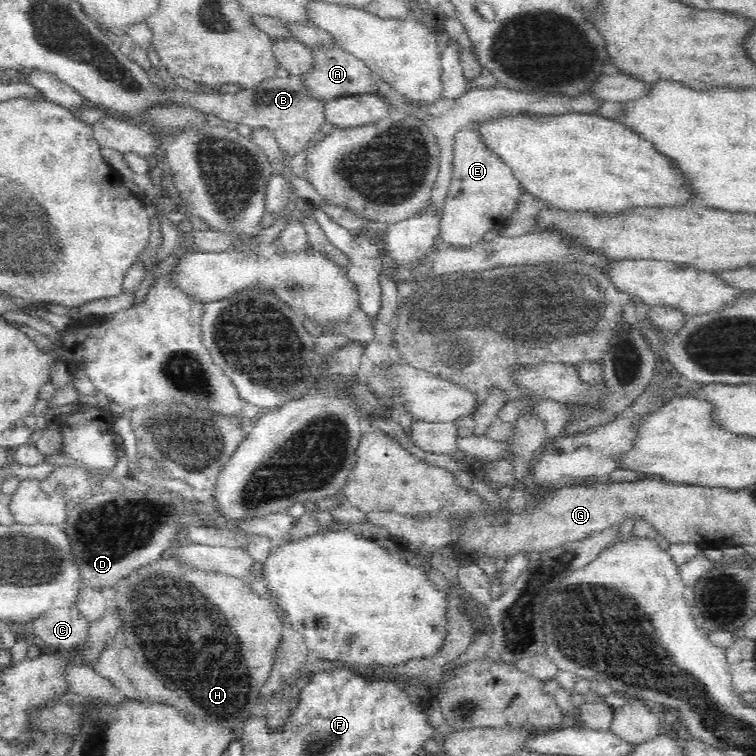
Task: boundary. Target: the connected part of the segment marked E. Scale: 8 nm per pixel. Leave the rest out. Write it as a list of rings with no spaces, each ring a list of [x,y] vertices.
[[[466,126],[455,134],[453,177],[441,216],[441,237],[454,249],[466,250],[473,247],[488,230],[501,228],[514,214],[516,200],[524,189],[513,176],[513,170],[487,148],[479,127]]]

